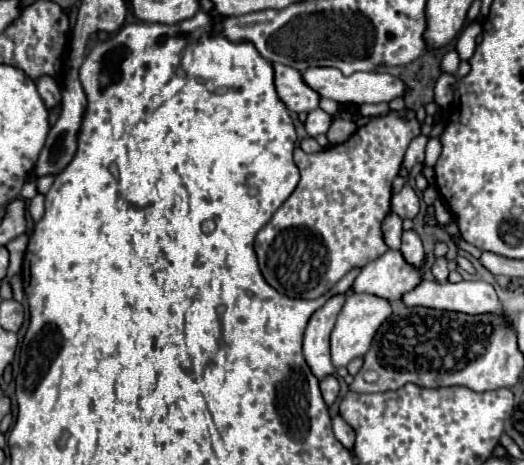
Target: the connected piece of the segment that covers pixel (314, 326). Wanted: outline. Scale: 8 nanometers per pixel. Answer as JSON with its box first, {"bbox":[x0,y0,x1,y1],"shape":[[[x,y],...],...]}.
{"bbox":[303,295,345,379],"shape":[[[333,295],[327,299],[327,303],[317,309],[305,329],[303,337],[303,355],[305,361],[309,363],[313,375],[317,379],[323,379],[325,375],[333,375],[335,367],[331,365],[331,355],[329,355],[329,335],[335,327],[337,315],[345,303],[345,295]]]}

